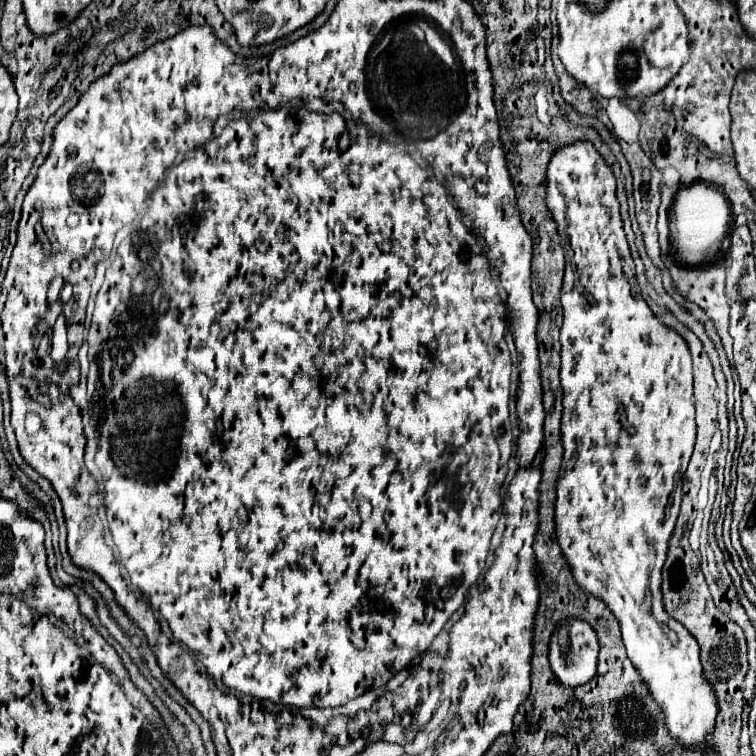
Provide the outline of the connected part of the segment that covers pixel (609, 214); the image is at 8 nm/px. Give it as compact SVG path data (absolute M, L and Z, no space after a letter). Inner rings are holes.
M578 141L574 145L566 145L564 149L560 149L550 165L548 165L548 207L552 209L554 221L558 225L558 233L564 239L564 247L566 247L566 275L564 275L564 285L562 285L562 309L566 309L570 313L570 317L564 317L564 381L562 381L562 389L564 389L564 411L561 418L561 439L564 443L564 459L562 459L562 473L558 479L558 487L556 487L556 535L558 535L558 543L566 555L566 561L572 565L572 573L576 583L586 591L592 593L596 597L600 597L610 611L614 613L614 617L620 623L620 629L624 631L624 645L628 651L628 657L632 659L632 663L636 663L636 669L640 671L642 679L648 683L650 693L654 697L654 701L658 701L658 705L662 707L664 715L666 715L666 725L670 729L670 733L682 743L682 745L700 745L708 739L708 735L714 729L716 723L716 713L718 713L718 705L716 705L716 695L712 693L712 687L708 685L708 681L704 681L702 673L700 673L700 649L696 645L696 639L688 633L688 629L684 625L680 625L678 621L674 621L662 603L662 565L666 561L666 551L668 551L668 541L670 535L674 531L674 519L678 517L678 509L682 502L682 473L686 469L686 463L692 455L696 440L696 422L695 422L695 406L692 399L693 396L693 365L690 351L686 341L672 329L668 329L666 325L660 323L658 317L654 317L654 313L648 309L646 301L640 295L640 289L636 285L636 281L632 283L632 279L626 275L626 269L634 269L634 261L630 257L630 249L626 243L626 235L622 229L622 219L620 219L620 211L618 211L618 199L616 199L616 179L610 171L610 167L606 165L606 161L600 157L600 153L594 149L592 143L588 141ZM674 475L676 475L676 486L673 491L672 505L670 505L670 497L668 493L672 493L672 485L674 485Z

